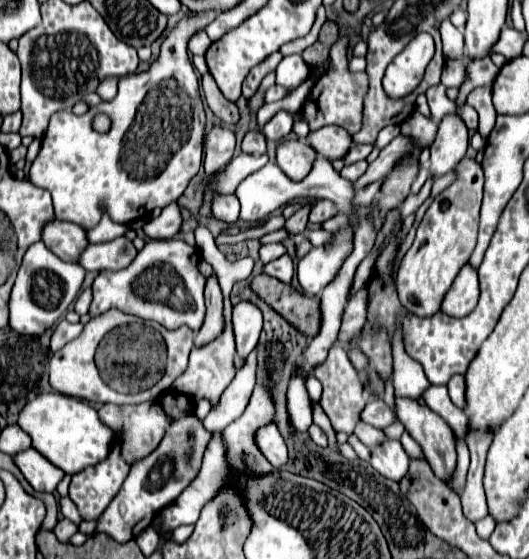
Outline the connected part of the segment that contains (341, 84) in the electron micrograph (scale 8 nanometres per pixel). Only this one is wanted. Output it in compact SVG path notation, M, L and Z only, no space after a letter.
M338 39L330 51L330 57L332 57L334 69L324 73L316 81L314 89L310 91L310 95L302 107L302 115L306 117L312 131L316 131L324 125L338 125L338 127L344 127L350 135L354 135L362 127L362 103L364 103L364 97L368 91L368 77L366 77L366 73L348 71L348 39Z

